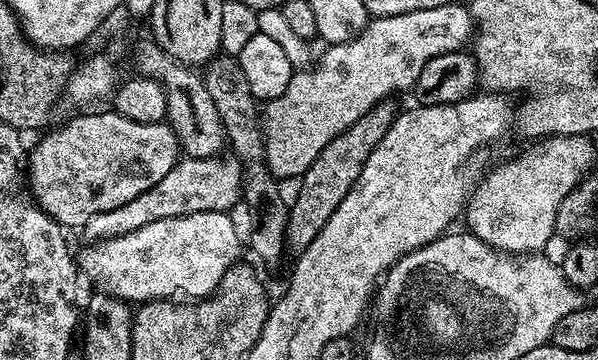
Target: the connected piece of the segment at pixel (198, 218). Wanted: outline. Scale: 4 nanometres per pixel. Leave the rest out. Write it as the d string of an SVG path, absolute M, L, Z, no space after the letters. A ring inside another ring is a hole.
M200 211L183 217L151 221L143 229L90 242L76 256L80 274L94 283L98 292L114 295L130 305L154 299L196 301L216 291L227 269L242 258L243 239L237 236L232 214Z

